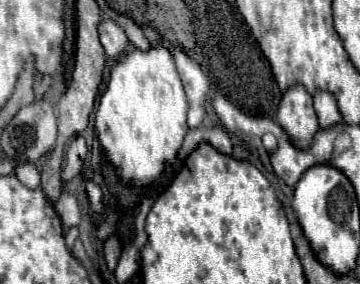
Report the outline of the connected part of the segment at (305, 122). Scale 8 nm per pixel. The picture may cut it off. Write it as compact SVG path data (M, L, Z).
M299 85L291 87L281 99L277 123L289 135L293 147L309 149L313 135L319 131L317 115L313 111L313 97Z

